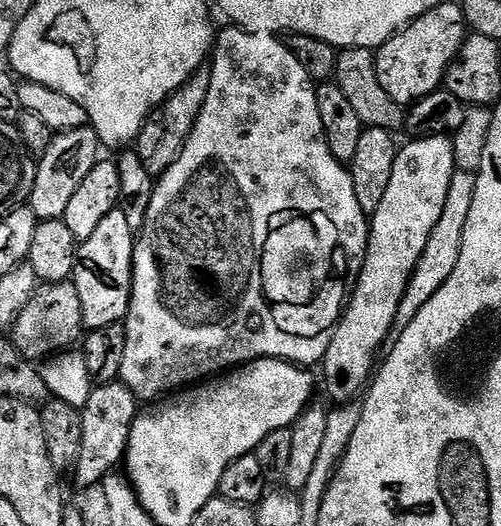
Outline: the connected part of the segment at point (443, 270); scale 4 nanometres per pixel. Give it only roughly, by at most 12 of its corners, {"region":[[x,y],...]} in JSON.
{"region":[[456,170],[441,220],[417,260],[395,330],[433,300],[457,268],[475,174]]}

